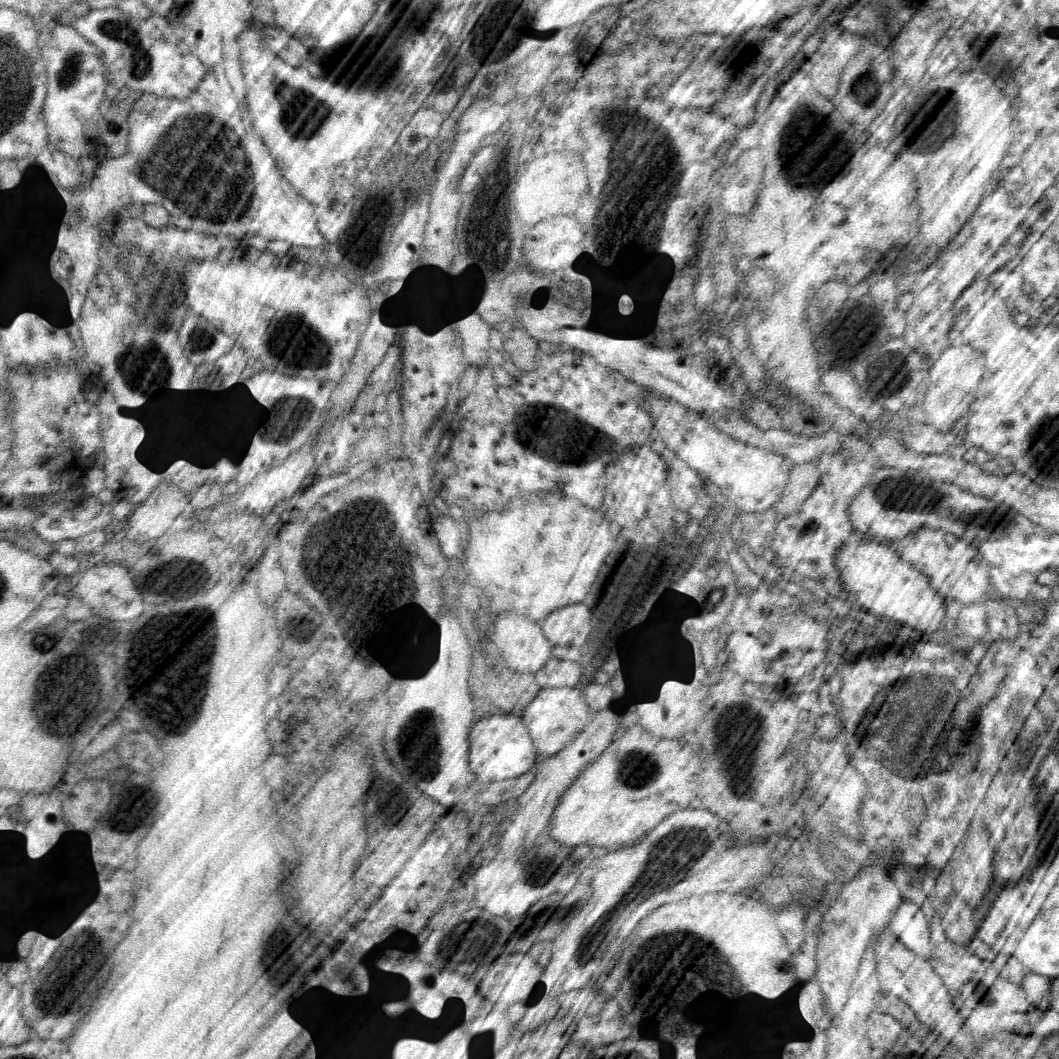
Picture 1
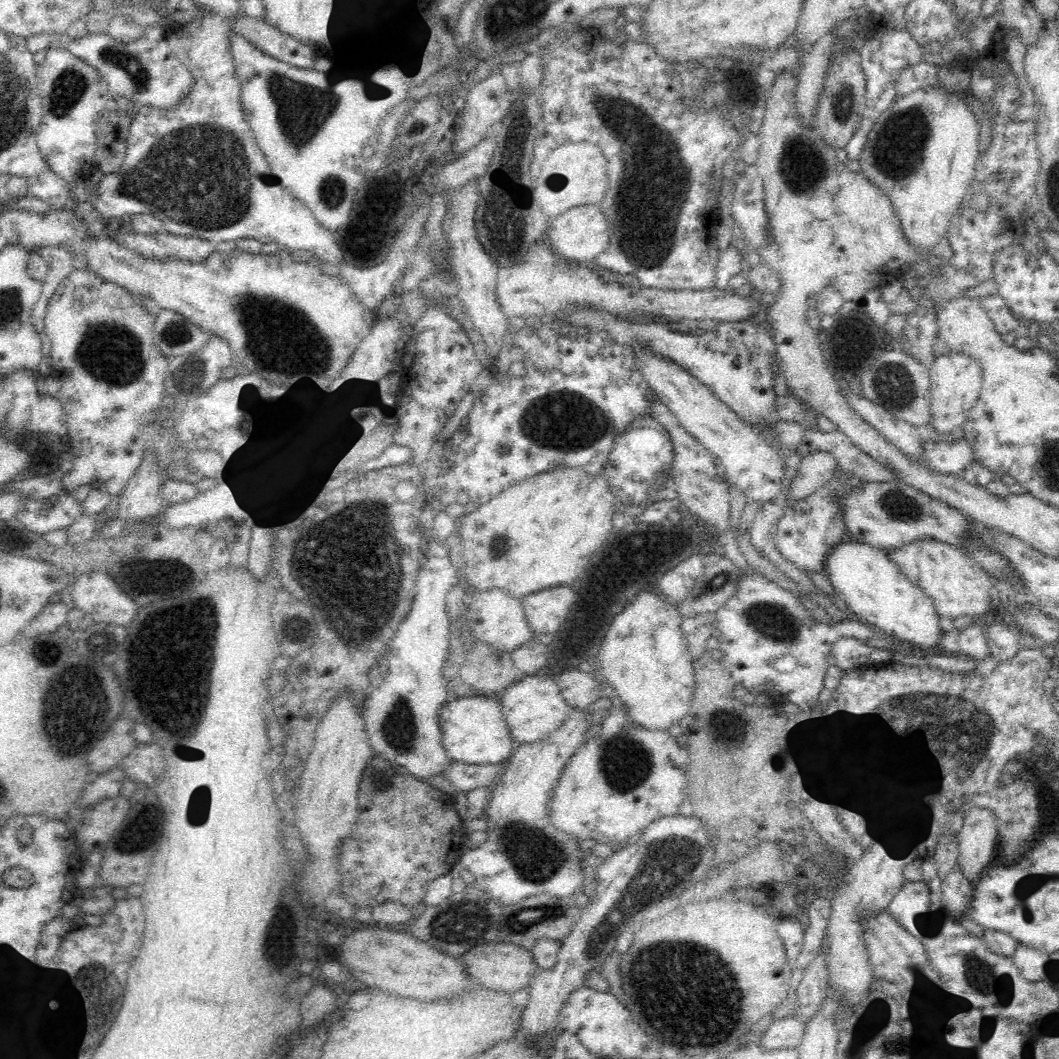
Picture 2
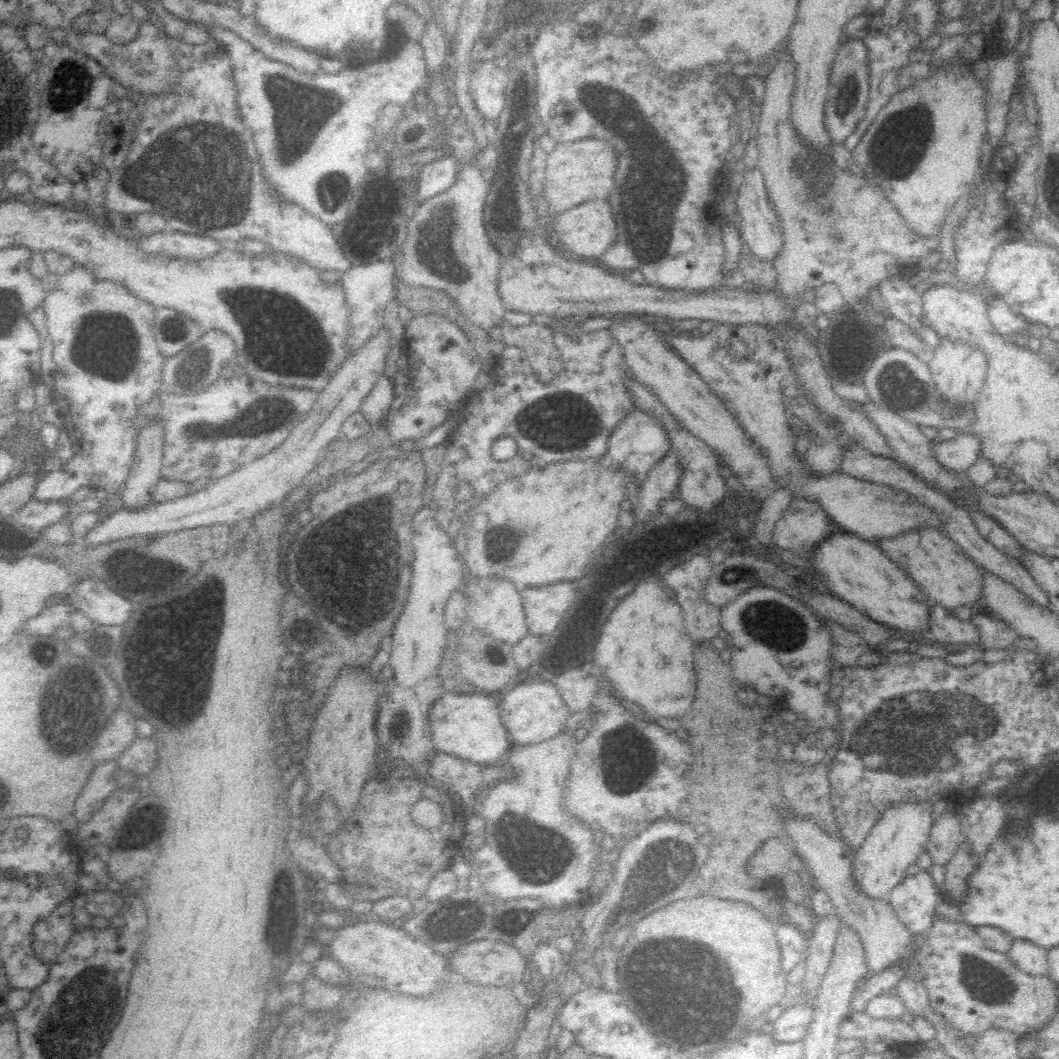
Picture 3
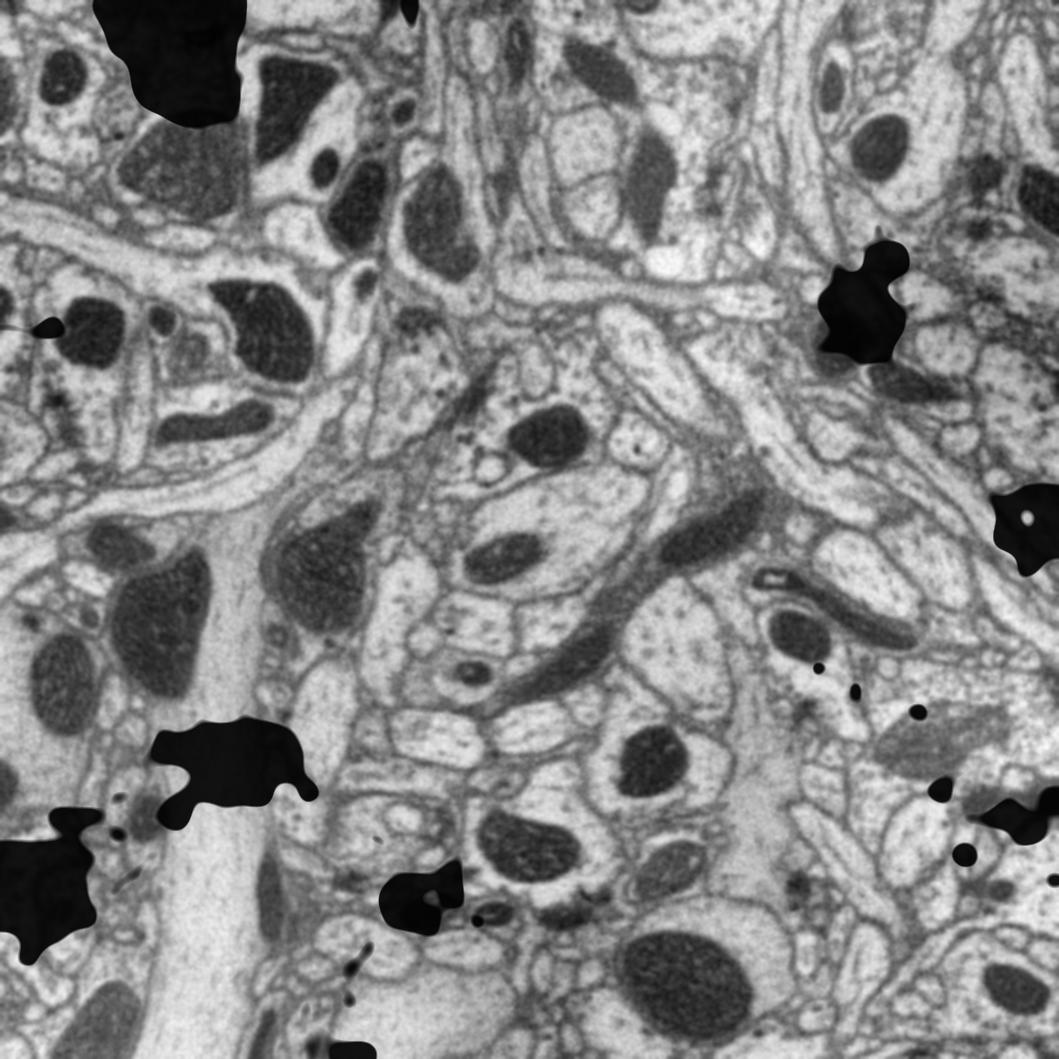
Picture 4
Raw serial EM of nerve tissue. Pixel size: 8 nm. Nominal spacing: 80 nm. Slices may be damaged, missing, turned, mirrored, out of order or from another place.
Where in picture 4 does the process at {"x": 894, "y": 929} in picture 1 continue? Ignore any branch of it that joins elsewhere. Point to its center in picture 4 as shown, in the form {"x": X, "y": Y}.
{"x": 933, "y": 914}

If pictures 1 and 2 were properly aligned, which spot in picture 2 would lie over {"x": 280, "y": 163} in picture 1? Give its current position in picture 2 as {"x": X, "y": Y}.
{"x": 278, "y": 162}

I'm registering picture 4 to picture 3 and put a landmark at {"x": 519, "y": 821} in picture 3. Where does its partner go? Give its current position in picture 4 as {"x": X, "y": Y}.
{"x": 509, "y": 824}

